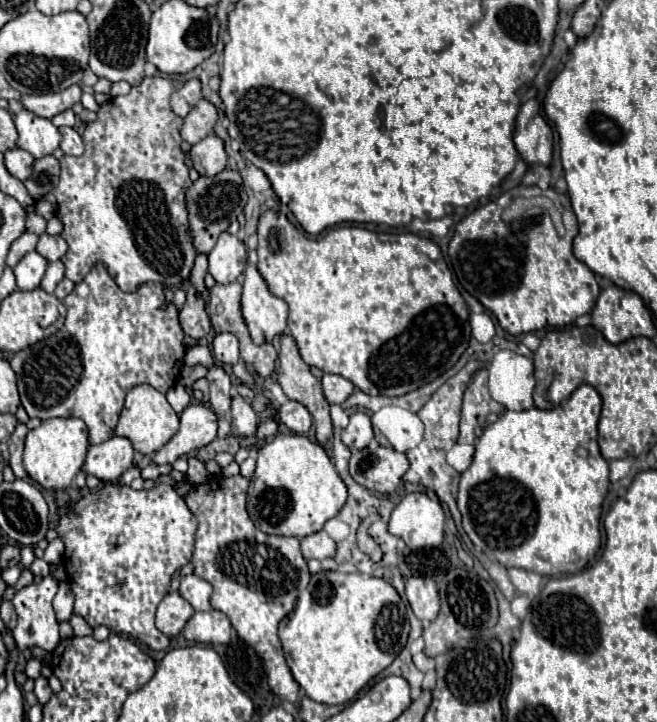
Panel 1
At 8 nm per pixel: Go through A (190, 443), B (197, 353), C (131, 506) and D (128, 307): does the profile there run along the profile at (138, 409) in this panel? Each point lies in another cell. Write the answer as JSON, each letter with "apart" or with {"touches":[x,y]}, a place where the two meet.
{"A":{"touches":[169,439]},"B":"apart","C":"apart","D":{"touches":[127,393]}}

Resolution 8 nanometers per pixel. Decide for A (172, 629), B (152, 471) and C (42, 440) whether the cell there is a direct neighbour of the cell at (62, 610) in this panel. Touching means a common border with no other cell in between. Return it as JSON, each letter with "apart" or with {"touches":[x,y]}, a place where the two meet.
{"A":"apart","B":"apart","C":"apart"}

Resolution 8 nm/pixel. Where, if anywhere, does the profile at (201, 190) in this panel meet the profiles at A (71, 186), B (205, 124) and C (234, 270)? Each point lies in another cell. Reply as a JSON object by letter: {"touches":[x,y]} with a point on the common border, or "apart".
{"A":{"touches":[187,219]},"B":"apart","C":{"touches":[216,242]}}

